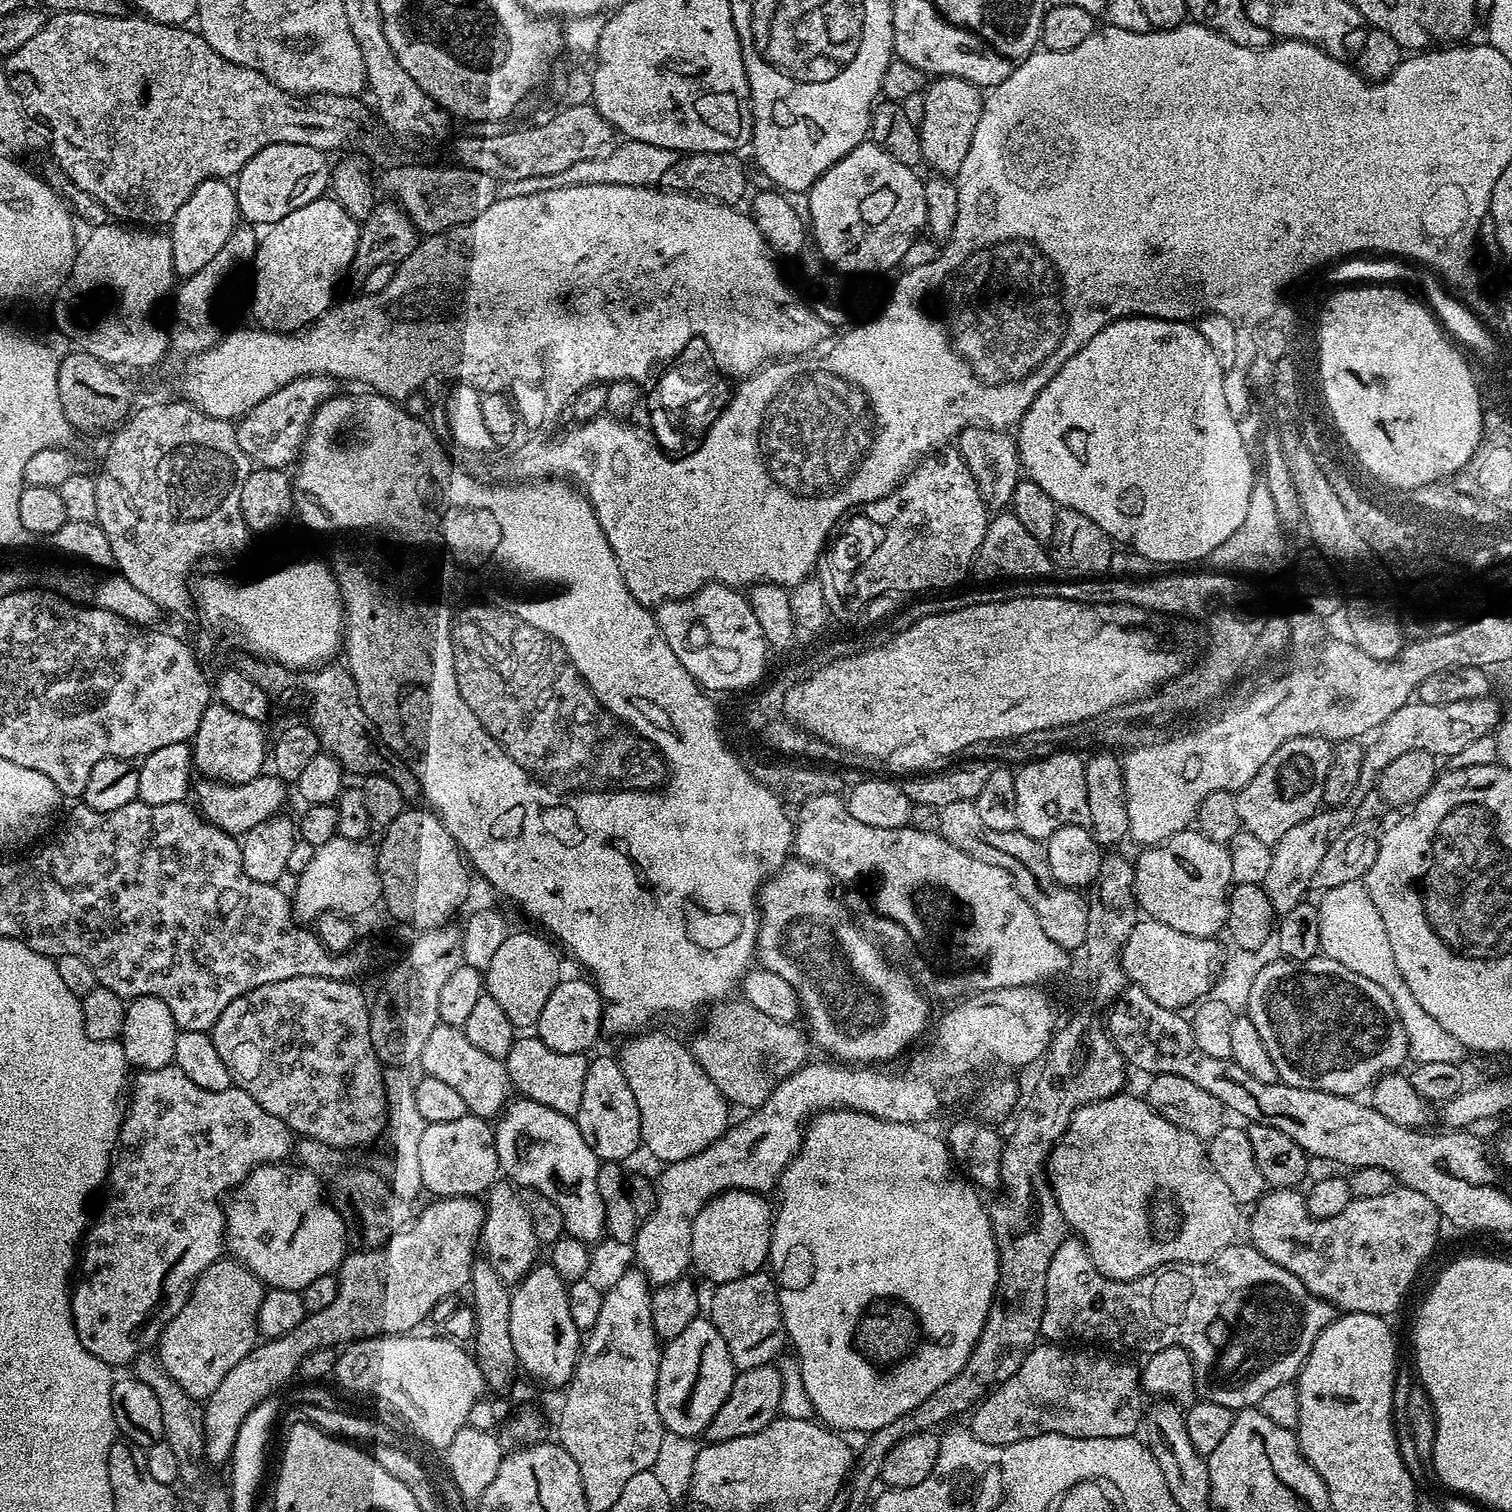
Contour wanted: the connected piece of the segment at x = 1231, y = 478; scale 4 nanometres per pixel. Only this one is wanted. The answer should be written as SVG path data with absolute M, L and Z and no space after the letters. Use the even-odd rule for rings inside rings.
M1127 316L1121 320L1111 320L1109 324L1105 324L1102 330L1098 330L1098 334L1094 334L1094 338L1090 338L1090 342L1086 342L1086 346L1082 346L1082 350L1078 350L1078 354L1071 356L1060 367L1058 374L1054 374L1054 378L1038 394L1038 398L1034 398L1030 410L1026 410L1026 414L1020 419L1018 425L1018 433L1020 432L1020 436L1018 435L1018 447L1020 450L1020 462L1027 479L1037 483L1042 490L1046 490L1057 506L1078 510L1078 514L1086 514L1086 518L1090 518L1090 522L1096 523L1097 526L1102 526L1102 530L1106 530L1108 537L1117 545L1127 546L1131 551L1142 554L1142 558L1151 560L1153 565L1192 564L1195 560L1207 561L1211 557L1212 552L1218 550L1218 546L1222 546L1222 542L1226 542L1226 538L1230 538L1230 534L1234 534L1234 530L1238 530L1238 526L1242 526L1242 518L1246 518L1246 506L1250 506L1250 494L1252 493L1254 483L1254 477L1252 477L1252 452L1248 446L1243 444L1241 425L1230 416L1229 407L1226 406L1225 393L1222 391L1224 372L1225 368L1218 364L1213 350L1202 334L1199 333L1195 323L1187 320L1163 320L1153 316Z

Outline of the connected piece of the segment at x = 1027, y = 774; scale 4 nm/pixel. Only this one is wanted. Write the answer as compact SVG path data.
M1059 750L1052 756L1030 761L1015 773L1016 827L1019 831L1025 832L1032 842L1046 842L1056 830L1062 830L1062 826L1090 825L1090 805L1086 802L1084 760L1070 751Z

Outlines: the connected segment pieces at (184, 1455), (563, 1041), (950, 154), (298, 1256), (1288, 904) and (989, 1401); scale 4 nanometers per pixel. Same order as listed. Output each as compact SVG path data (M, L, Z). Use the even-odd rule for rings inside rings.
M139 1351L132 1363L133 1377L150 1386L160 1405L162 1413L162 1436L164 1442L170 1446L174 1458L178 1461L180 1480L200 1480L204 1476L206 1459L204 1455L204 1409L203 1405L186 1394L178 1382L175 1382L161 1366L159 1357L152 1351Z
M561 979L560 983L554 986L550 998L546 998L546 1006L542 1006L542 1014L534 1029L535 1035L539 1036L542 1042L546 1042L550 1050L558 1050L558 1054L587 1053L587 1048L602 1036L605 1003L591 979Z
M938 76L929 83L924 97L924 113L918 126L921 154L925 165L932 164L932 172L952 178L959 172L970 142L974 142L974 130L978 130L978 118L982 118L984 96L976 85L957 76Z
M296 1162L263 1164L254 1169L226 1200L224 1242L227 1255L252 1269L265 1286L286 1286L291 1292L310 1286L314 1278L333 1275L349 1251L350 1237L348 1227L336 1213L325 1189L324 1192L320 1189L320 1182L319 1175Z
M1344 806L1331 814L1317 810L1298 822L1298 826L1286 830L1286 834L1282 834L1282 838L1278 838L1278 842L1272 845L1270 871L1266 874L1262 887L1266 898L1270 898L1270 906L1277 917L1283 918L1287 912L1294 910L1294 906L1305 903L1307 896L1304 895L1310 892L1312 879L1326 855L1328 842L1332 837L1342 834L1354 821L1354 816L1348 810Z
M1042 1342L1032 1348L1019 1367L1018 1374L995 1388L973 1409L969 1431L987 1445L1012 1445L1046 1433L1080 1442L1128 1437L1142 1426L1144 1392L1139 1367L1090 1350L1072 1350L1056 1342Z

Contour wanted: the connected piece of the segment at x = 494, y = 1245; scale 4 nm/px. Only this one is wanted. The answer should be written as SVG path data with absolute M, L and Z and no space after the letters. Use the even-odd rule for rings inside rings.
M497 1182L486 1193L482 1248L488 1251L485 1252L487 1260L509 1286L523 1280L524 1275L538 1263L538 1241L534 1234L534 1222L530 1222L530 1210L526 1210L523 1195L511 1183Z

